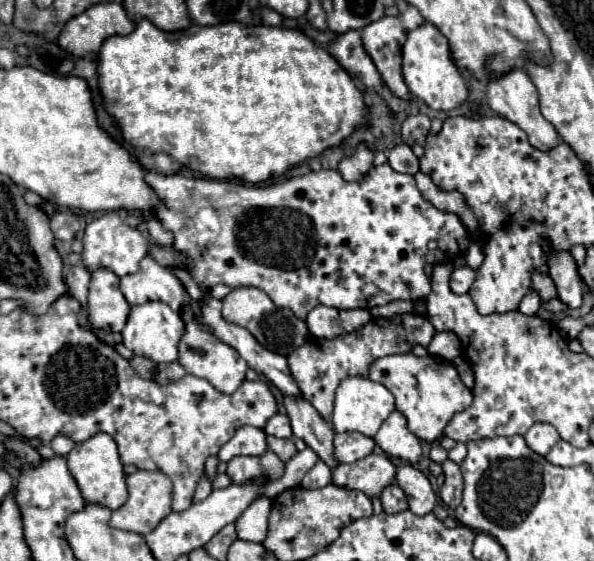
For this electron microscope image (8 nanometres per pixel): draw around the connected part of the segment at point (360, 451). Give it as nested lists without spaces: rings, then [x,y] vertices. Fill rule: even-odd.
[[[342,432],[334,436],[334,458],[338,462],[354,462],[368,456],[374,448],[374,440],[360,432]]]

